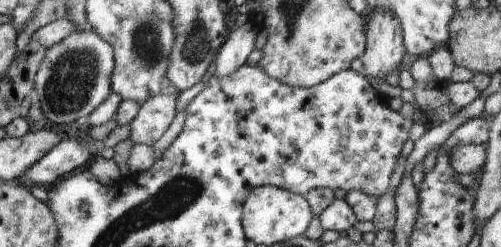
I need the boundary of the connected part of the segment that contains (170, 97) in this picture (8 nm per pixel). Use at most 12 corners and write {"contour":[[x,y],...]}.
{"contour":[[167,79],[130,124],[135,144],[153,146],[177,118],[181,92]]}

